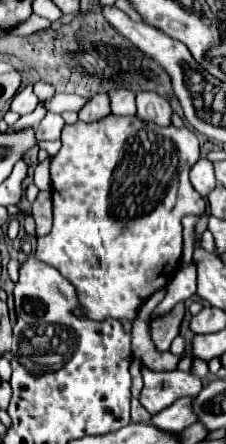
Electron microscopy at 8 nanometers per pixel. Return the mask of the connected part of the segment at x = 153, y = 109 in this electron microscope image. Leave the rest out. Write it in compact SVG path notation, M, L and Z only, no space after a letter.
M139 91L137 93L137 117L145 121L153 121L157 125L169 125L171 105L155 91Z

